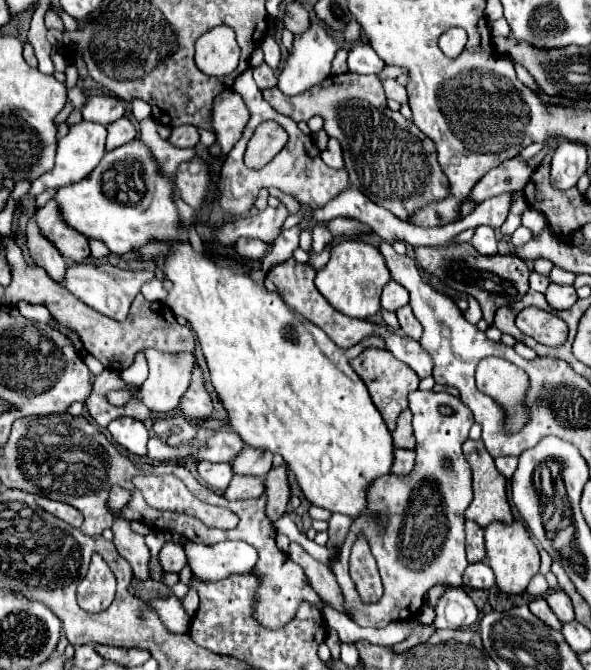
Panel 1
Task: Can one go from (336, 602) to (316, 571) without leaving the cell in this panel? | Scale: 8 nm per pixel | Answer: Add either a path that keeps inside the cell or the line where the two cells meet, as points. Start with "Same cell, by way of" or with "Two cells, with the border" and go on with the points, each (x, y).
Same cell, by way of (325, 587)

